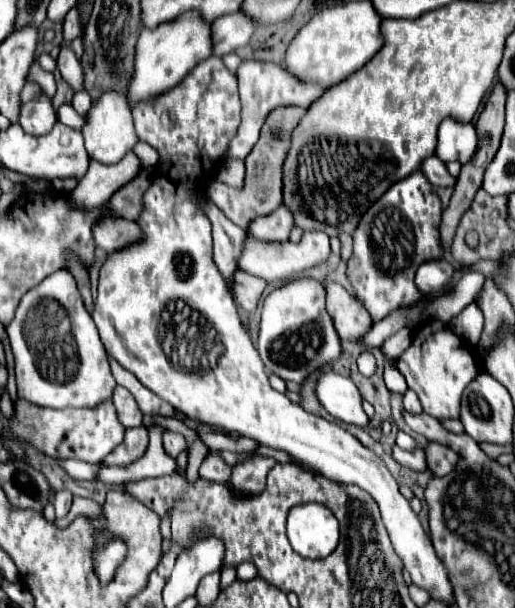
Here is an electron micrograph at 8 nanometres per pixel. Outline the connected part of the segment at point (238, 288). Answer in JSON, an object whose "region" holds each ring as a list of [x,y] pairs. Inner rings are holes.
{"region":[[[243,271],[233,273],[233,295],[239,307],[247,313],[253,313],[263,289],[267,287],[267,281],[255,279],[253,275],[245,275]]]}

